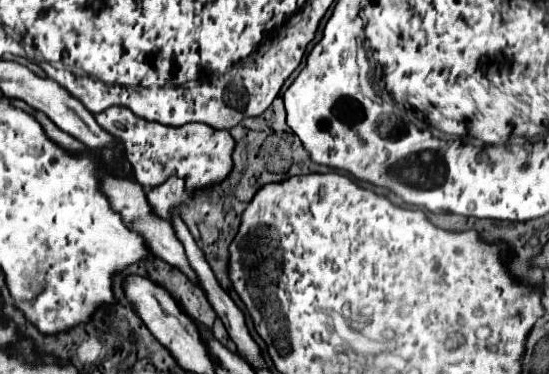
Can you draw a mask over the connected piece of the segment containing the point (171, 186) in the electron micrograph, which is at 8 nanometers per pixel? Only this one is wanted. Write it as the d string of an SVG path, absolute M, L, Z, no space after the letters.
M171 177L159 187L153 187L147 191L147 201L153 213L165 221L169 221L169 209L183 203L183 199L185 199L185 185L183 185L183 179L179 177Z

